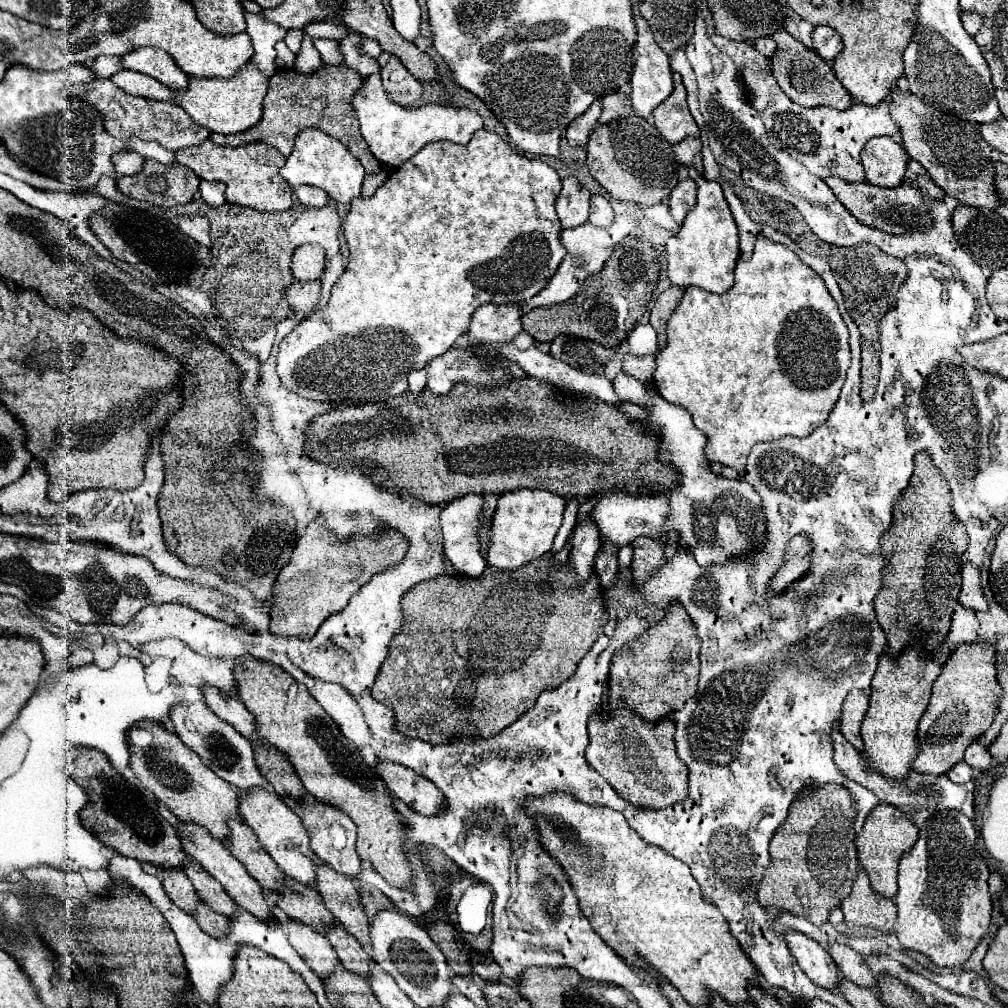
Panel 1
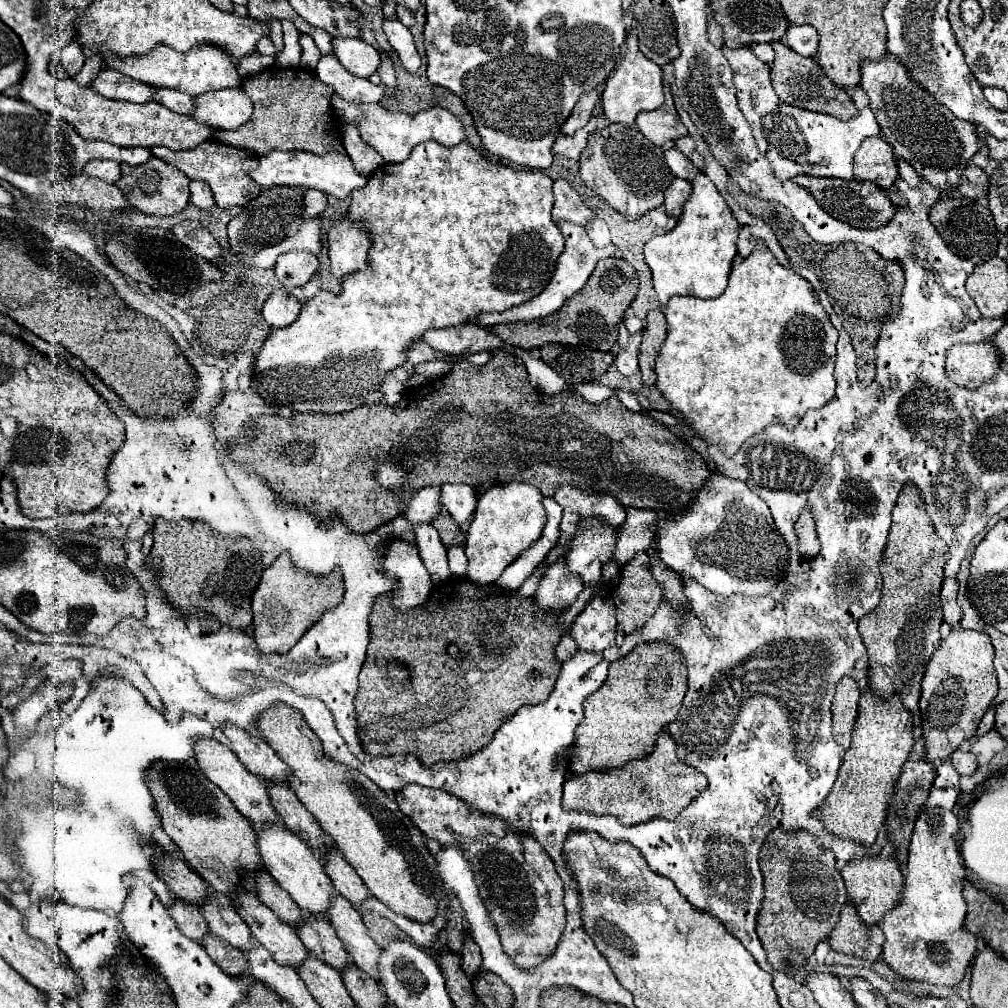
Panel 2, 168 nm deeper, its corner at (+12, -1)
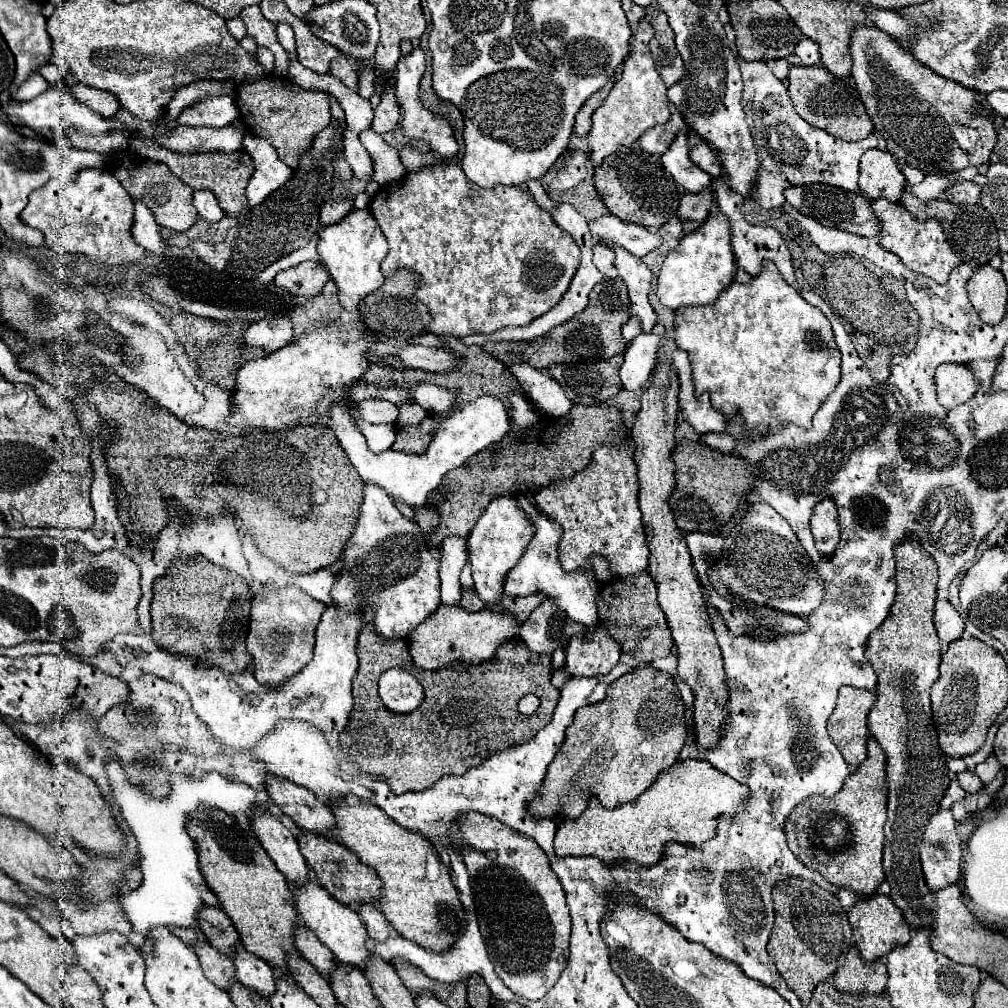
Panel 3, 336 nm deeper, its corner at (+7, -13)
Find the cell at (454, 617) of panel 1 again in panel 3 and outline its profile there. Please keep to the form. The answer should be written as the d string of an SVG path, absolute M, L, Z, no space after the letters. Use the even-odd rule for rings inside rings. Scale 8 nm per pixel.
M367 623L359 635L357 653L359 653L361 667L353 681L355 707L345 731L341 733L341 747L349 751L359 771L369 773L373 777L383 777L395 793L425 791L431 785L435 785L435 781L439 781L443 775L463 775L467 769L485 761L493 753L509 749L515 743L525 743L533 739L535 733L551 721L551 713L559 701L559 689L551 685L549 661L539 659L535 653L527 649L527 645L499 645L495 651L495 657L481 665L473 665L473 663L467 665L461 661L453 661L447 667L425 671L425 669L415 669L417 665L413 663L413 657L409 653L405 639L383 639L381 635L375 633L375 627ZM389 667L407 669L423 685L425 699L419 709L401 715L401 713L389 711L381 703L381 697L377 693L377 687L379 687L377 683L381 673L385 673ZM529 693L535 693L541 705L533 715L523 715L517 705L519 705L519 699L523 699Z

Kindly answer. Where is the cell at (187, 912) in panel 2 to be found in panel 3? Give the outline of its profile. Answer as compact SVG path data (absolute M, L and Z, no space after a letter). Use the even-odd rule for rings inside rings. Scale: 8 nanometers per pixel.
M197 941L195 943L195 953L201 961L201 967L205 971L205 975L217 985L227 989L233 981L235 981L235 969L233 969L233 961L223 955L221 951L217 951L215 947L211 947L207 941Z

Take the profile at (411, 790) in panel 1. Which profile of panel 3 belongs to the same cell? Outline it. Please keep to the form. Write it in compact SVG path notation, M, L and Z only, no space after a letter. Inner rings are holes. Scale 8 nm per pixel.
M477 811L461 813L449 827L449 837L463 841L455 847L471 877L479 929L495 963L495 973L525 999L545 997L567 967L571 937L565 893L545 851L531 837Z

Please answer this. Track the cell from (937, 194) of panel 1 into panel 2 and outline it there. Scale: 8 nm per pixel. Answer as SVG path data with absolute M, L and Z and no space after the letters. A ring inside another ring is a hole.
M898 159L898 169L900 169L900 177L902 177L910 187L916 187L916 185L918 185L920 177L918 177L918 173L912 169L912 165L910 165L908 161Z

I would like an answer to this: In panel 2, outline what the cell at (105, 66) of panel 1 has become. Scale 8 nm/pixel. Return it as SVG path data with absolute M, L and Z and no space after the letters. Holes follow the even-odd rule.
M70 41L66 47L62 47L58 53L52 55L52 61L56 65L60 65L70 77L76 75L82 69L82 63L84 63L84 53L82 53L80 43Z

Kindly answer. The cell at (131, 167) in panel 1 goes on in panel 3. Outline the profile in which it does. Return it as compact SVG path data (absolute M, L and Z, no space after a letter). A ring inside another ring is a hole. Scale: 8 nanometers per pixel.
M85 169L71 183L49 181L45 187L31 193L21 221L27 223L27 215L33 215L33 227L43 231L45 245L57 251L83 253L93 263L99 261L107 265L125 265L145 257L145 249L131 237L133 199L109 171Z

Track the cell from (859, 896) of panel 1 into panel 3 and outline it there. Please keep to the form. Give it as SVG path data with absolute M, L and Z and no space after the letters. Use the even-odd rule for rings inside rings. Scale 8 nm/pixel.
M851 947L843 967L835 973L835 987L841 991L865 991L869 995L879 995L885 991L887 965L885 957L875 961L861 961L857 947Z

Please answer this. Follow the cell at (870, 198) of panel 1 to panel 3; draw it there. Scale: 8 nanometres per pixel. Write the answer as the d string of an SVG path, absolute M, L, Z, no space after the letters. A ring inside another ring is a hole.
M801 185L801 187L787 187L785 189L785 199L803 215L809 215L813 219L817 219L819 223L827 225L827 227L835 227L841 231L849 231L855 235L863 235L863 237L873 237L881 233L881 221L877 221L877 215L873 213L871 207L871 199L859 195L859 193L851 193L833 185Z

